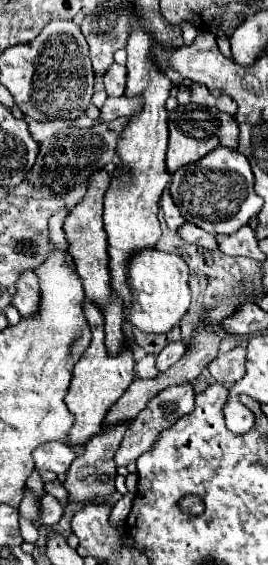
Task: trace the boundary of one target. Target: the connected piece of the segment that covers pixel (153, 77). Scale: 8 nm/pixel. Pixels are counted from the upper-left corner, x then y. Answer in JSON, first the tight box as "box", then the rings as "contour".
{"box":[103,19,173,301],"contour":[[[131,19],[131,27],[133,33],[129,35],[127,41],[127,89],[125,95],[127,97],[135,97],[135,95],[143,95],[143,111],[135,117],[131,117],[129,125],[125,127],[119,145],[117,145],[117,155],[121,157],[121,163],[117,165],[117,169],[111,175],[111,187],[105,195],[105,213],[103,213],[103,221],[105,221],[105,231],[109,237],[109,269],[111,269],[111,287],[117,291],[117,295],[123,297],[123,301],[131,299],[129,287],[127,287],[127,259],[145,247],[155,247],[157,239],[161,237],[161,229],[159,229],[159,221],[157,221],[157,211],[159,211],[159,197],[163,193],[163,189],[169,185],[169,171],[165,165],[165,153],[167,153],[167,111],[165,111],[165,101],[169,97],[169,89],[173,87],[171,81],[165,77],[165,73],[161,73],[155,63],[151,61],[151,49],[155,47],[155,41],[151,35],[147,35],[141,27],[139,21]]]}

